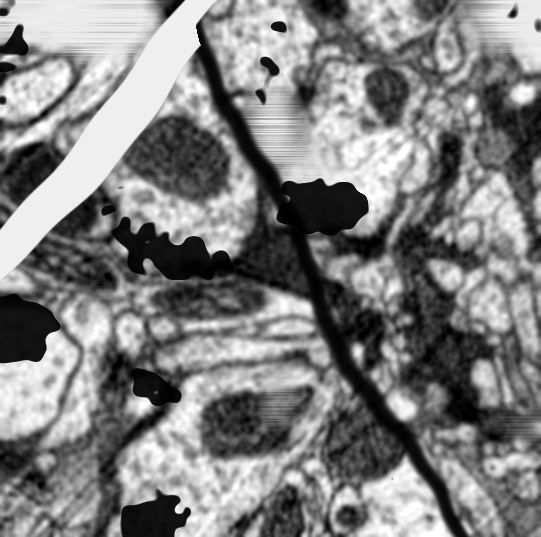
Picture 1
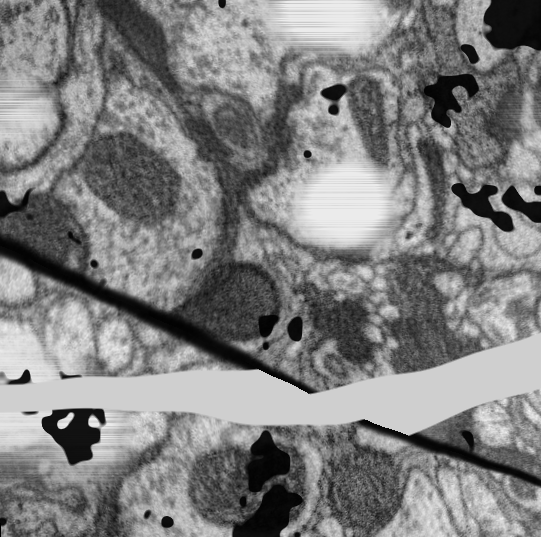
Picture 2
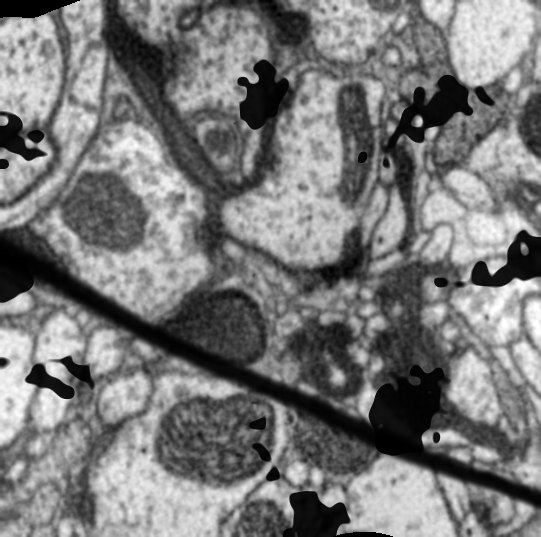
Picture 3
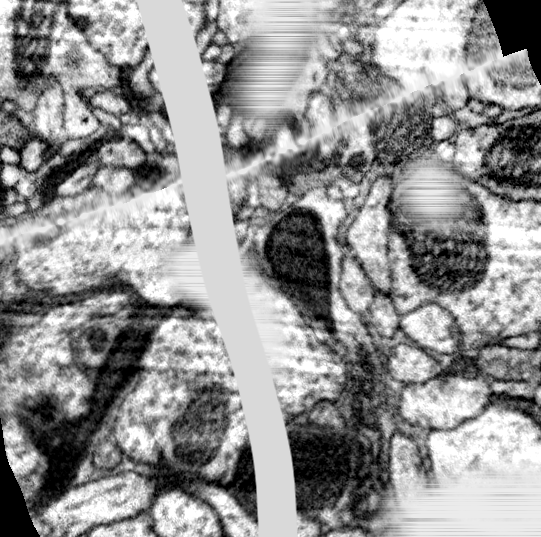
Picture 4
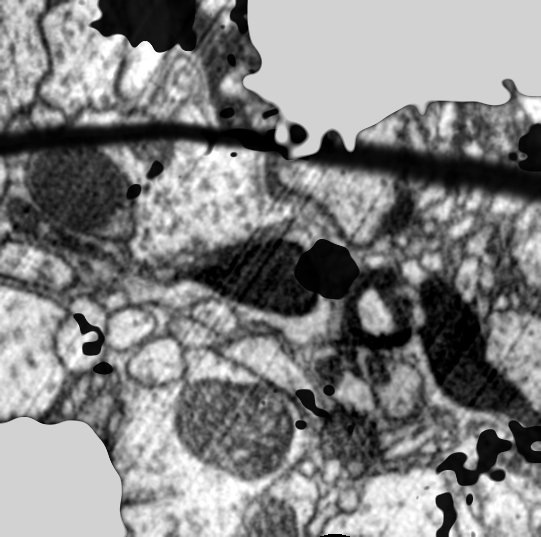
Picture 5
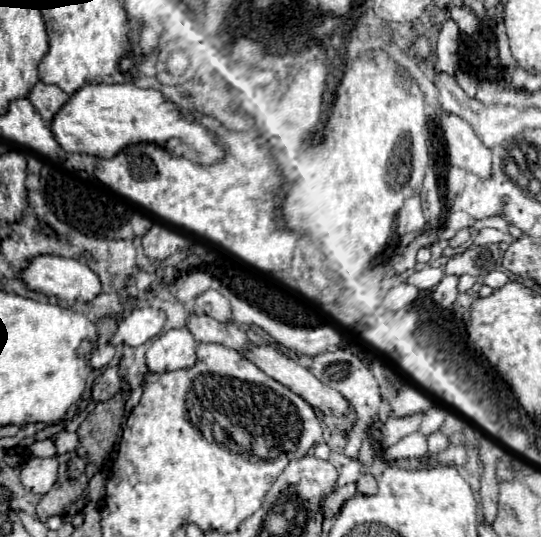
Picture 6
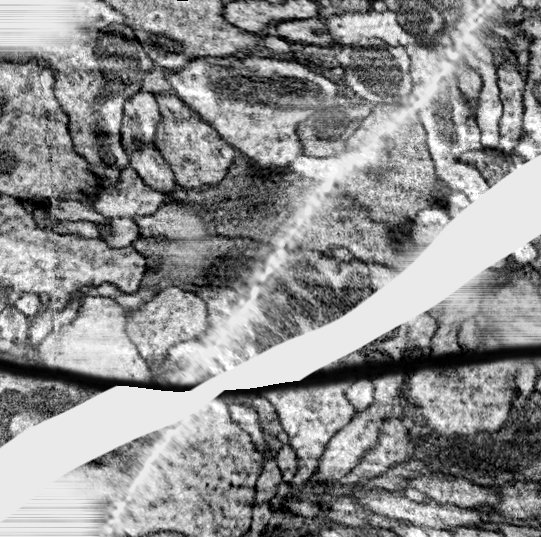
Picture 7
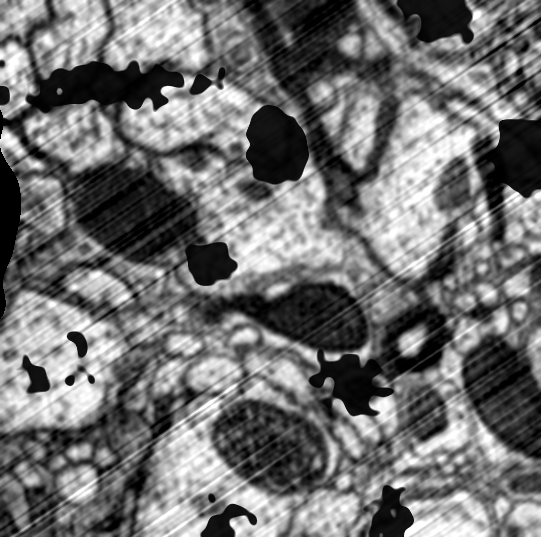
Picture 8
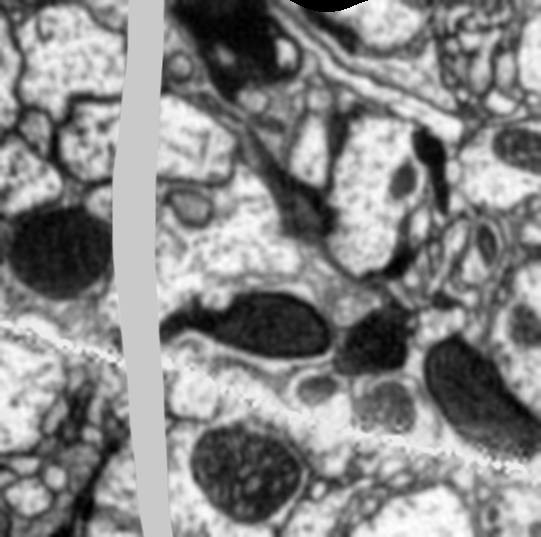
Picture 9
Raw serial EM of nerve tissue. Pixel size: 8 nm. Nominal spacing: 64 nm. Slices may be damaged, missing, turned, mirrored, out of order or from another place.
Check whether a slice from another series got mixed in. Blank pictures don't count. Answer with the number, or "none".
7

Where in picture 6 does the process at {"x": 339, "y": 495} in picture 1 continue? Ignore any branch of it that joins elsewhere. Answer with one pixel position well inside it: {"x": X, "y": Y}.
{"x": 367, "y": 486}

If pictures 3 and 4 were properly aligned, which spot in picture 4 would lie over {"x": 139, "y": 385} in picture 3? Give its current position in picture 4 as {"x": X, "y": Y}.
{"x": 423, "y": 324}

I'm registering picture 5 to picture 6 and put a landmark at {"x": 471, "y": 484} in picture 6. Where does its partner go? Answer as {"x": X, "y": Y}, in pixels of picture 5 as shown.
{"x": 449, "y": 480}

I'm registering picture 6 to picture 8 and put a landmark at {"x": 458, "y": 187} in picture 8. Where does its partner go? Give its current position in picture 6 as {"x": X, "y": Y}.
{"x": 405, "y": 172}

